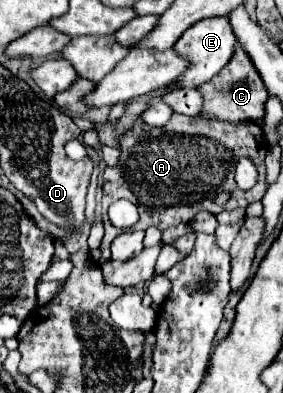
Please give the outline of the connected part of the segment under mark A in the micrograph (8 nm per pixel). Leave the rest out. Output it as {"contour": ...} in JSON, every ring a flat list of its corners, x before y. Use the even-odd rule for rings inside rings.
{"contour":[[173,114,167,126,163,128,147,128,139,122,131,132,121,138,121,160,115,168,105,168,103,172,103,222,105,236,101,240,101,262,109,260,109,246,117,236,117,228,107,218,107,208,125,198,139,208,137,230,147,230,147,226,157,226,165,230,179,222,187,224,197,212,199,204,207,206,211,214,219,214,223,210,245,208,247,204,261,200,267,184,265,184,265,154,267,146,261,138,261,128,257,124,233,126,217,120,201,120,199,116,189,118,181,114],[247,156,259,170,259,180,251,190,241,190,233,180,233,168,237,158],[229,190,233,196,225,206,217,206,213,198]]}

